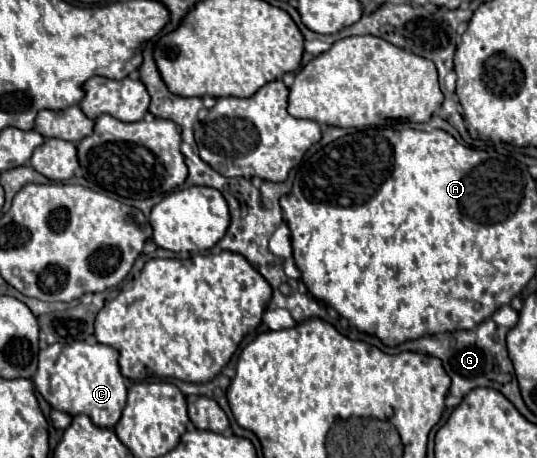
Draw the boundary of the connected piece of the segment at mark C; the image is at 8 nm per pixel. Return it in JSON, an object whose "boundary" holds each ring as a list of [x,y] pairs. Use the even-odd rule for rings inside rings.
{"boundary":[[[51,344],[39,352],[39,368],[33,376],[33,384],[55,410],[71,416],[87,414],[95,426],[113,428],[121,418],[127,396],[117,358],[117,350],[105,344]]]}

